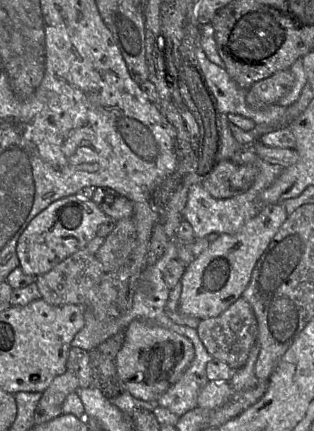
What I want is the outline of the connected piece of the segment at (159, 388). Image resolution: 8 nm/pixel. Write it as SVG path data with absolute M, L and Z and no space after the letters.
M138 319L133 320L124 333L124 343L116 358L121 386L137 399L157 401L180 378L193 360L193 343L181 334Z

